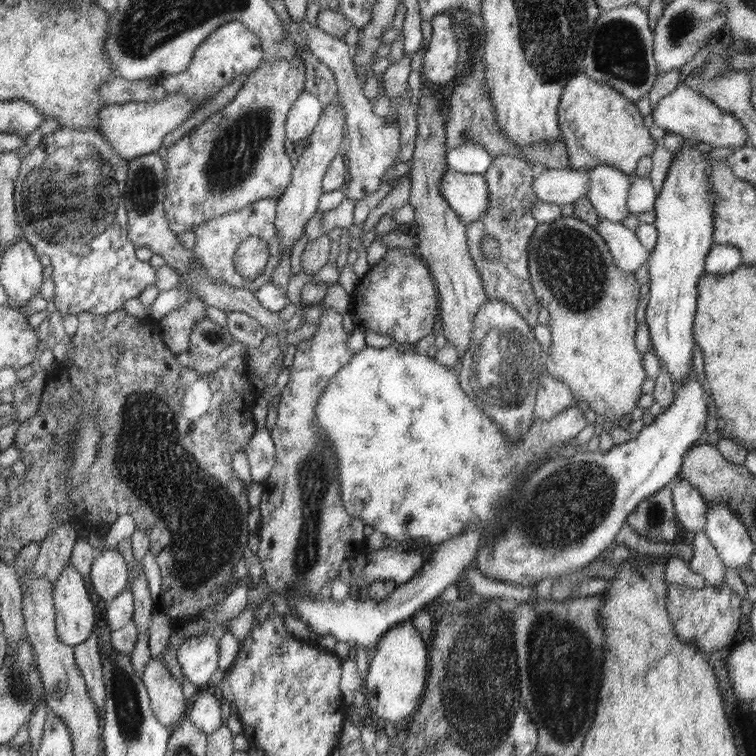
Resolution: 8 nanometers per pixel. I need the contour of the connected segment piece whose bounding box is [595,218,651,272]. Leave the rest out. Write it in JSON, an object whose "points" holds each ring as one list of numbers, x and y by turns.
{"points":[[604,218,598,219,595,230,609,245,620,269,636,272,640,266,647,264,651,252,640,243,634,230]]}

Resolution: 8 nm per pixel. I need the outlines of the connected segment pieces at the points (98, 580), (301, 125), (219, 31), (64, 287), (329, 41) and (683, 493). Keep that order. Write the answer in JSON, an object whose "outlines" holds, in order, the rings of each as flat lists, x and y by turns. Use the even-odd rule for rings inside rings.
{"outlines":[[[106,549,98,552,91,564,89,579,96,594,105,604,115,599,128,584,128,566,126,560,116,549]],[[315,91,302,92,287,114,285,132,288,140,299,141,310,136,320,120,324,106]],[[232,21,216,28,192,56,191,64,180,74,168,75,161,79,167,94,182,94,188,100,200,104,206,99,216,96,223,86,238,78,240,74,249,75,260,66,264,59,260,39,242,22]],[[56,129,42,138,40,144,30,151,24,159,22,159,19,176,15,183,15,210,17,213,18,226,23,231,23,237,35,250,38,256,49,256,50,264,53,266,52,280,55,286,54,289,54,305,56,305,58,312,62,317,67,315,78,315,82,312,95,313,96,315,108,315,112,312,119,311,124,307,124,303,130,298,140,296,140,293,154,284,156,276,154,276,154,268,150,266,149,262,142,262,136,258,134,250,135,244,129,239,129,225,127,217,127,173,126,160,106,140,104,136,96,129]],[[306,18,294,20,294,24,306,34,310,52,324,62,336,80,337,98,344,103,346,127,348,129,348,147,343,149,347,169,347,185,343,188,345,199,360,201,379,190,383,184,382,177,392,167,400,164,400,129,396,123,375,115,372,111,373,101,364,95,363,83,356,76,356,64,350,61,351,49,340,37,334,37,320,28,313,26]],[[678,477,668,486,672,492,672,502,680,528,692,534,704,531,708,506,700,491,690,481]]]}

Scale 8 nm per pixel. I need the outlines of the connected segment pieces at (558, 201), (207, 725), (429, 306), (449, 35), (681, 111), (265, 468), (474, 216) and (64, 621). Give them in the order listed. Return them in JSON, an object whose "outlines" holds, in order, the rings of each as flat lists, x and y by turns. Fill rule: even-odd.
{"outlines":[[[542,169,536,171,533,190,537,199,557,206,574,205,590,191,585,169]],[[207,687,190,701,187,714,190,721,209,736,225,724,226,707,217,699,211,687]],[[391,248,356,284,349,313,354,326,390,336,394,345,409,348,436,332,440,323,439,294,432,273,415,249]],[[444,12,429,21,432,25,432,38,422,59,421,80,444,85,455,78,459,39,452,15]],[[682,82,668,95,661,98,651,112,656,123,665,132,679,134,684,140,708,142,713,147,743,147,748,144,748,132,744,124,732,113,724,112,714,101,694,91,690,85]],[[266,425,255,429,254,436,248,439,248,445,239,452,246,454,254,482,262,483,268,478,275,466,275,441]],[[449,168,441,183,441,192,466,225,478,222,488,212,489,193,484,175,463,174]],[[70,562,66,563,56,579,56,584,53,588,54,603,56,612,56,631,59,632,59,638,63,641,63,644,76,647,79,644,83,644,88,640,88,636,92,634,94,630,94,624,96,624,96,608,94,608,94,602,88,594,88,588,86,588,86,580,82,578,82,573,78,573,78,569]]]}

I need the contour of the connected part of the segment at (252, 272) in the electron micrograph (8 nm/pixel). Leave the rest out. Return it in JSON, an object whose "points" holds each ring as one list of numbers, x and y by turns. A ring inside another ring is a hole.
{"points":[[248,238,235,253,235,268,248,279,260,276,268,264,269,247,262,238]]}

